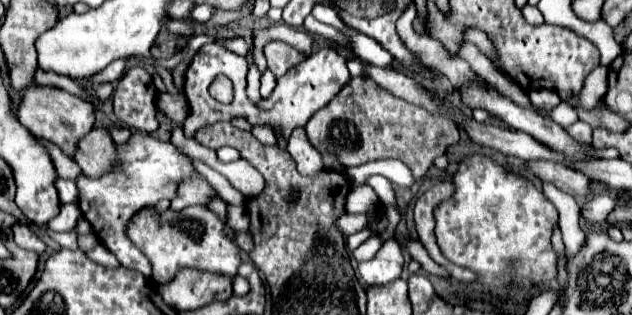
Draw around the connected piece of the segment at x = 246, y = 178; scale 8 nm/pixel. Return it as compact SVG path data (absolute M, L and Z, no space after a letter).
M199 144L199 152L201 154L197 158L193 158L193 160L205 162L209 167L225 176L245 196L251 198L251 196L263 192L265 180L263 180L261 172L255 170L249 162L245 162L245 160L229 163L221 162L216 155L216 151L203 146L203 144Z

